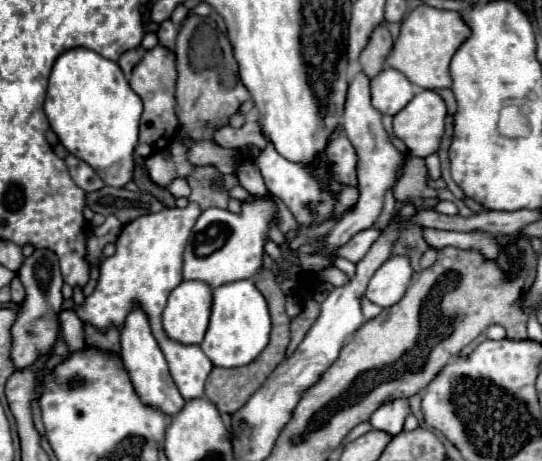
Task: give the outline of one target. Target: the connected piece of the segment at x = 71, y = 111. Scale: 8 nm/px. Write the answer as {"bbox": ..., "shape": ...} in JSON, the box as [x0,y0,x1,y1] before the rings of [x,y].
{"bbox":[45,47,143,187],"shape":[[[75,47],[61,53],[49,77],[45,115],[65,149],[89,163],[111,187],[123,187],[133,177],[133,151],[137,145],[143,105],[129,87],[115,61]]]}

